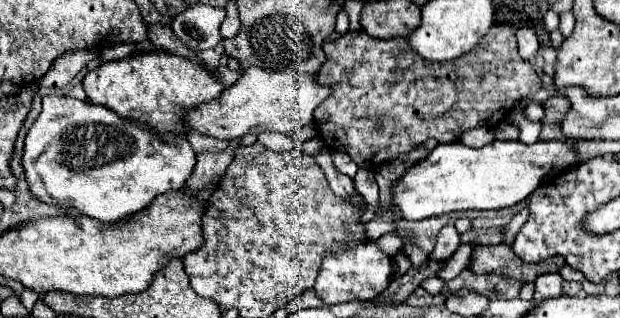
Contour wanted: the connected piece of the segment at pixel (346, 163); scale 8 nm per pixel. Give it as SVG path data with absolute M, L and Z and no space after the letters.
M332 152L332 160L334 160L334 166L336 166L338 172L342 172L342 174L346 174L350 178L356 176L358 166L356 166L356 162L348 154L344 154L344 152Z

